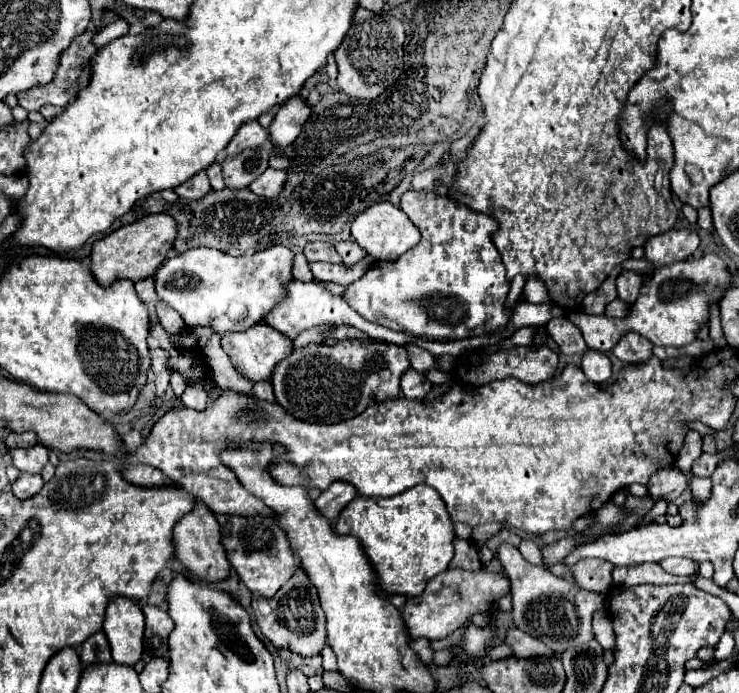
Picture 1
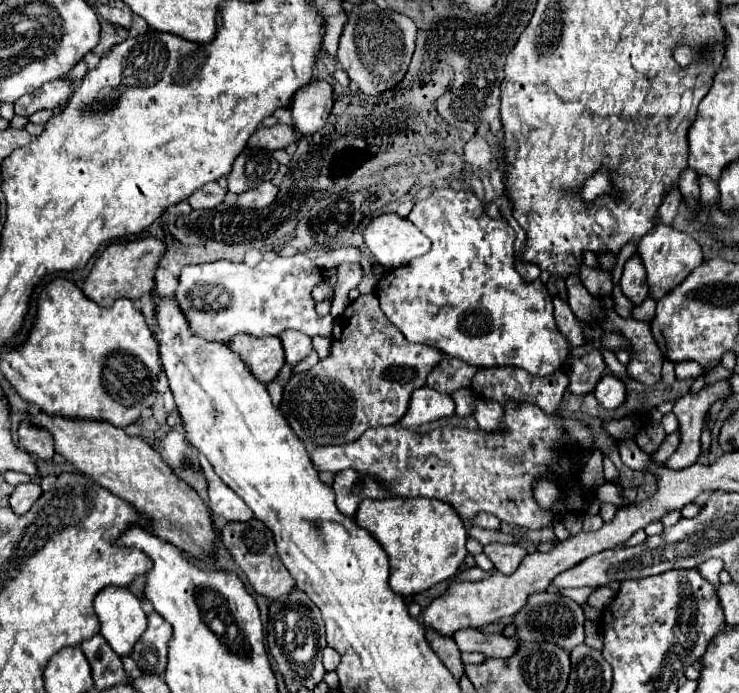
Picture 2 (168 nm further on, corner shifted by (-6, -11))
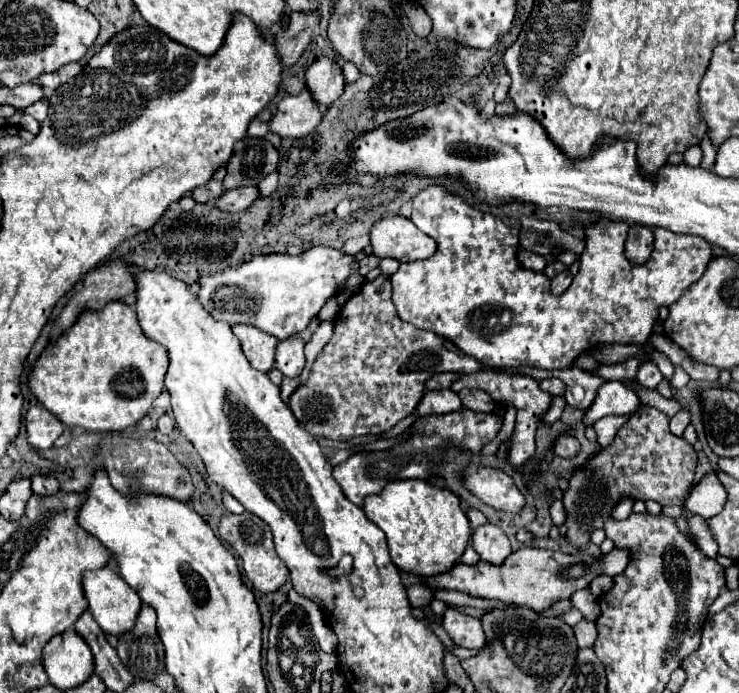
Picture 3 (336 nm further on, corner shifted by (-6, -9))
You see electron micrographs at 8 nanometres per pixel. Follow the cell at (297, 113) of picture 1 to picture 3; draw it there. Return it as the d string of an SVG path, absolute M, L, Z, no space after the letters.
M332 58L316 60L306 70L306 88L322 112L330 108L344 90L344 76L340 64Z

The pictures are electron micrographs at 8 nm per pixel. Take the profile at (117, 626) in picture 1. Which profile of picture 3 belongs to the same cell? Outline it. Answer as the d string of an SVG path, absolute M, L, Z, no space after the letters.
M112 568L88 572L84 576L84 594L88 598L88 610L92 612L94 620L104 630L104 634L120 636L134 628L136 616L140 614L140 608L142 608L142 602L140 602L140 596L120 578L118 572L114 572Z

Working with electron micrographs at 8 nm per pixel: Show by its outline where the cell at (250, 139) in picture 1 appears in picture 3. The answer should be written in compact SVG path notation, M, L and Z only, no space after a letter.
M304 90L298 96L284 96L268 126L280 138L304 138L320 124L322 116L324 112L318 110L310 92Z

